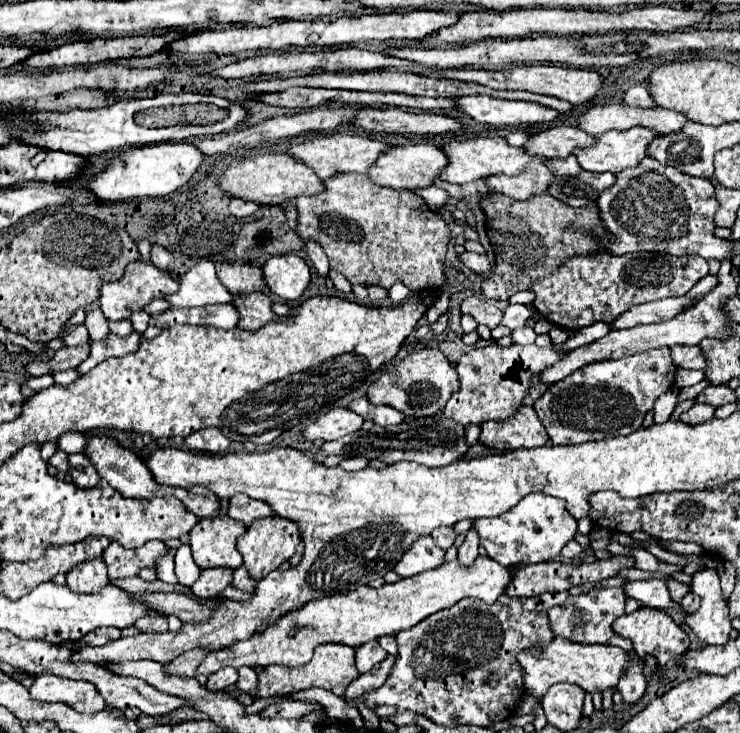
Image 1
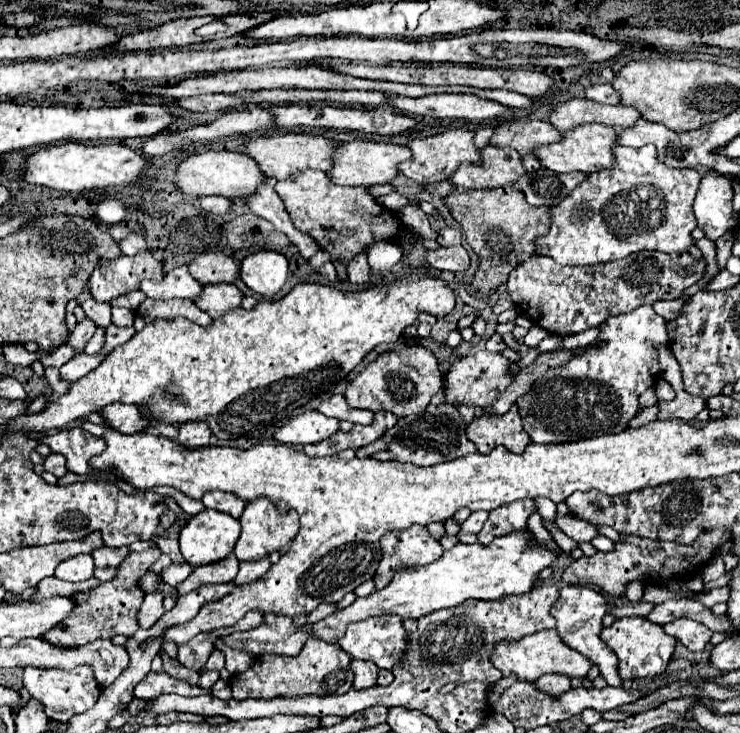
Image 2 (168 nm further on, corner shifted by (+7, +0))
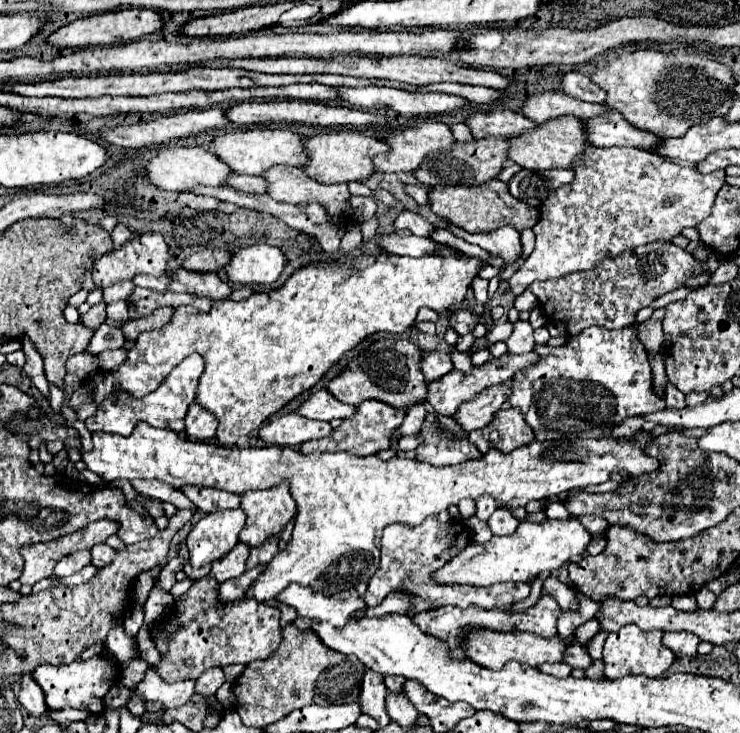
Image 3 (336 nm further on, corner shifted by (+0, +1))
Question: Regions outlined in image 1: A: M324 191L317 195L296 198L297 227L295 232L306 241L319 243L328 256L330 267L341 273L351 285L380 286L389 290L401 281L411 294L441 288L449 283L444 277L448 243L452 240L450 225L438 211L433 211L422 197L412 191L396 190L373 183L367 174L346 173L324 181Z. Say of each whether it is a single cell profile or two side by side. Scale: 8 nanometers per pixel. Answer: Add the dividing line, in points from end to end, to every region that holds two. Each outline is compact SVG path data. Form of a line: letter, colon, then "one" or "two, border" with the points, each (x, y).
A: one

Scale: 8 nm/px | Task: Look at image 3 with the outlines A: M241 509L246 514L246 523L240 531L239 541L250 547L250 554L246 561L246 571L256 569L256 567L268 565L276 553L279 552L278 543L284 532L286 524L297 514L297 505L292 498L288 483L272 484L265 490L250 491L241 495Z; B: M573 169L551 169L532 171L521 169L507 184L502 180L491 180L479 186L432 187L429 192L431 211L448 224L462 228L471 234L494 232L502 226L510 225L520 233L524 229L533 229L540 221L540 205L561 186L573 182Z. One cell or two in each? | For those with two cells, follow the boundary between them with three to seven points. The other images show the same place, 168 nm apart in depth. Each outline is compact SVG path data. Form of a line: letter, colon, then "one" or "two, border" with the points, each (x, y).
A: two, border (277, 539), (271, 538), (261, 545), (250, 549)
B: two, border (508, 184), (508, 190), (514, 196), (517, 196), (529, 205), (538, 207)

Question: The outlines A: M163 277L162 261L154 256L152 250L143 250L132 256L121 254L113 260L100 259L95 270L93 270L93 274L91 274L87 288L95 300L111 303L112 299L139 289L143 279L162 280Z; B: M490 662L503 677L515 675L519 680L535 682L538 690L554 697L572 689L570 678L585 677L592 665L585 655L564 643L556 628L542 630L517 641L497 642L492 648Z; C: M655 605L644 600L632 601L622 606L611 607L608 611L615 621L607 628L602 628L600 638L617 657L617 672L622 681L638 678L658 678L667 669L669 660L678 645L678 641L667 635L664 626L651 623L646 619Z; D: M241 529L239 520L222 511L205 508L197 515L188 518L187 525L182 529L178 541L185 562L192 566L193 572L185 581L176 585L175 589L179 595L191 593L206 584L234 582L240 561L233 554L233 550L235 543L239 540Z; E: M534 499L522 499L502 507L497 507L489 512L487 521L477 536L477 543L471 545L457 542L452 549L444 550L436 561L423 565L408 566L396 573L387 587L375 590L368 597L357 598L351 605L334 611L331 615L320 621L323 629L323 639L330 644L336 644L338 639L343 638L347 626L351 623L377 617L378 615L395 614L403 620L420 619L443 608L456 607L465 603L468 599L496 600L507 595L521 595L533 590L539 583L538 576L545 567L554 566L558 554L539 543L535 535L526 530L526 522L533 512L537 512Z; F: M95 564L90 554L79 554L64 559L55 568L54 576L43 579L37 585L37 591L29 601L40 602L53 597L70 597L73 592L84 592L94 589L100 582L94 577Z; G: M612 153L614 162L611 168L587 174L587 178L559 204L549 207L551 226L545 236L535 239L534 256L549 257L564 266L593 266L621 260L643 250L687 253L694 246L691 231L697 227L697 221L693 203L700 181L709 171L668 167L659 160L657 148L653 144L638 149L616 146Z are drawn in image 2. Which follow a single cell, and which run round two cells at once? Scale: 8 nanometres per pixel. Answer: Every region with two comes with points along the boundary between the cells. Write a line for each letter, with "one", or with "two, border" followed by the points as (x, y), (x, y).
A: one
B: two, border (570, 677), (562, 673), (546, 673), (542, 674), (535, 682)
C: two, border (645, 617), (632, 615), (615, 619)
D: two, border (232, 554), (229, 553), (219, 560), (200, 564), (193, 568)
E: two, border (525, 530), (502, 534), (487, 543), (478, 542)
F: two, border (53, 576), (68, 581), (80, 581), (93, 577)
G: one

